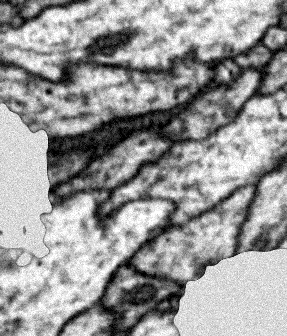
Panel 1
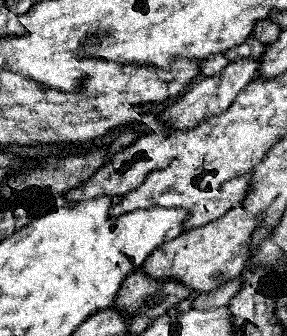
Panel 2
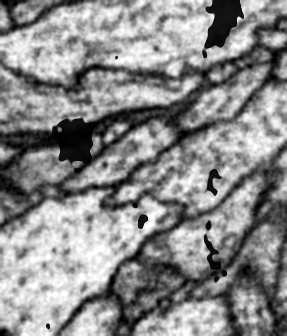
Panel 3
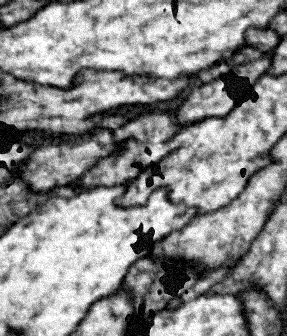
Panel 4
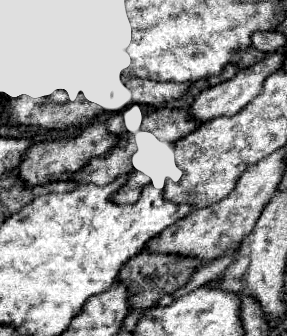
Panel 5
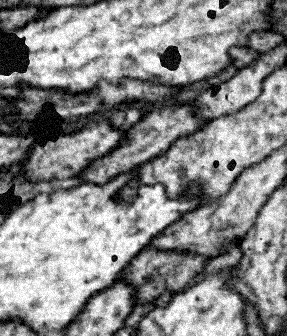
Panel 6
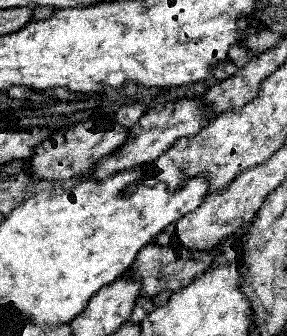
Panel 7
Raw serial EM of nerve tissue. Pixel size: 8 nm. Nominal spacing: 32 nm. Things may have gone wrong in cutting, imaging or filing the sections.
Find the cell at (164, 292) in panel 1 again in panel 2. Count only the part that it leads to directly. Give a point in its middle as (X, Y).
(144, 299)

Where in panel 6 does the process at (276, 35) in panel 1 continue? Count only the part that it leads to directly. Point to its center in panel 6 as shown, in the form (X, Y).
(264, 41)

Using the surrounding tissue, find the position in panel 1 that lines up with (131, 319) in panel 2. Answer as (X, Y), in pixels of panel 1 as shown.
(122, 312)

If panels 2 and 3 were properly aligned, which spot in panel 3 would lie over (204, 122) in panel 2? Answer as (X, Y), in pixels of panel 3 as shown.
(213, 129)

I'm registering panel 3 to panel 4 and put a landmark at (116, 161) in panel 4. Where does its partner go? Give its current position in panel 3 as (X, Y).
(107, 159)

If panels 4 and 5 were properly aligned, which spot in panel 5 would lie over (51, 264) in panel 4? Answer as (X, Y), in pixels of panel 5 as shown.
(42, 262)

